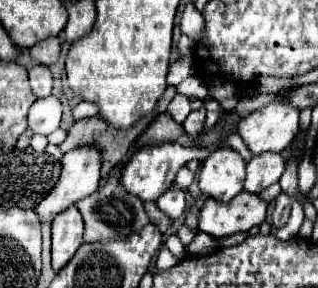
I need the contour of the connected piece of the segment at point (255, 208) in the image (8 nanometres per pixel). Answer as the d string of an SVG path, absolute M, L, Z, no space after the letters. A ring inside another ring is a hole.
M248 191L238 193L228 203L208 197L200 209L198 229L212 237L226 237L250 231L266 219L266 207L266 201Z

